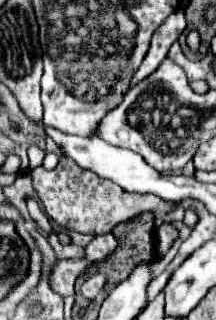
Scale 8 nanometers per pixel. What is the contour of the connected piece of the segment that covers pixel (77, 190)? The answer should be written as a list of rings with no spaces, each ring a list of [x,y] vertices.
[[[69,156],[59,158],[59,164],[53,170],[45,170],[37,166],[31,170],[33,188],[47,212],[47,216],[69,232],[83,232],[83,234],[105,234],[111,232],[119,222],[131,220],[141,212],[169,212],[173,208],[171,202],[165,202],[151,194],[137,194],[137,192],[123,192],[117,184],[99,178],[95,172],[87,172],[79,168]]]

